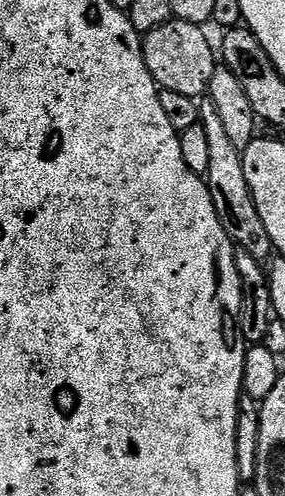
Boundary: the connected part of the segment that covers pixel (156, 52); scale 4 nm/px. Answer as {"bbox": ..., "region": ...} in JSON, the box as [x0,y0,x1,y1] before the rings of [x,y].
{"bbox":[142,18,216,98],"region":[[[175,18],[159,29],[145,33],[142,41],[144,62],[159,89],[176,90],[176,94],[195,98],[207,95],[216,67],[216,48],[210,45],[206,31],[205,27]]]}

